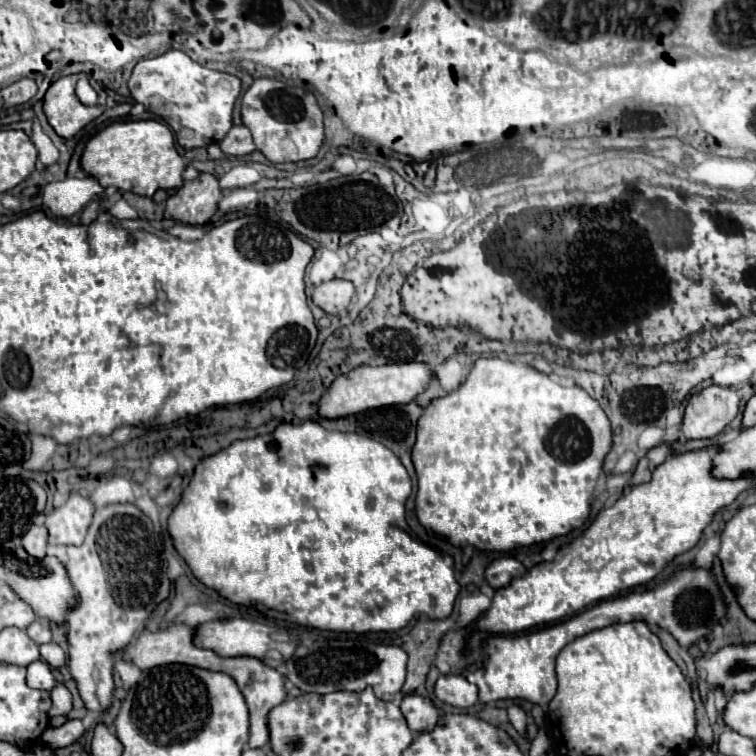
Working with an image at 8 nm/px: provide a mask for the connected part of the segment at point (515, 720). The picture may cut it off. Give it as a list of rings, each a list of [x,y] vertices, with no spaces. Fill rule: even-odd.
[[[511,705],[511,707],[507,709],[507,715],[509,715],[509,723],[515,727],[515,731],[525,737],[525,725],[527,725],[527,715],[525,715],[525,711],[519,709],[517,705]]]

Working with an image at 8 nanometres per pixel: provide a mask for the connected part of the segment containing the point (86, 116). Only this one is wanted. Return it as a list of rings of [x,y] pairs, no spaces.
[[[79,75],[59,77],[55,83],[51,83],[43,99],[47,121],[55,129],[55,133],[63,139],[71,139],[77,131],[81,131],[87,123],[91,123],[105,111],[105,107],[101,105],[87,107],[77,99],[75,95],[77,79]]]

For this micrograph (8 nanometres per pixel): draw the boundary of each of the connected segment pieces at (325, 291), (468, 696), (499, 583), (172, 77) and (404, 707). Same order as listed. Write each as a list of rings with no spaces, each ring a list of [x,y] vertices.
[[[333,279],[329,283],[321,283],[313,291],[313,303],[321,307],[327,315],[341,315],[355,293],[353,283],[343,279]]]
[[[441,675],[435,683],[435,697],[445,705],[467,709],[477,703],[477,687],[463,675]]]
[[[503,557],[495,559],[487,569],[485,569],[485,579],[493,589],[507,587],[515,577],[525,575],[525,567],[513,559],[513,557]]]
[[[171,49],[159,57],[139,61],[129,79],[129,91],[137,103],[143,103],[175,131],[183,149],[197,149],[219,143],[231,129],[231,113],[241,81],[235,75],[207,69],[187,53]]]
[[[407,695],[401,701],[401,711],[409,723],[409,729],[417,733],[427,733],[437,727],[441,717],[445,715],[435,703],[423,695]]]

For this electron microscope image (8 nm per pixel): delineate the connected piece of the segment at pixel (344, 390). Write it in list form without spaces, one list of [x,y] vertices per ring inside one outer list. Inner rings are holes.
[[[417,361],[391,363],[383,367],[361,365],[345,375],[339,375],[333,381],[333,385],[319,399],[319,415],[327,419],[337,419],[337,417],[355,415],[355,413],[385,407],[385,405],[399,405],[399,403],[405,405],[405,403],[411,403],[417,395],[421,395],[433,379],[435,379],[433,369],[427,363],[417,363]]]

